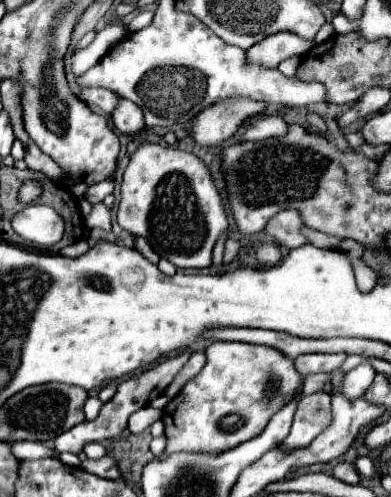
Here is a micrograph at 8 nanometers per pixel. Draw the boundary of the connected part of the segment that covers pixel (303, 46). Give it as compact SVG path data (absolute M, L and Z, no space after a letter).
M276 33L266 37L264 41L252 45L246 53L246 63L256 63L268 69L276 69L280 61L292 55L306 55L316 43L304 41L292 33Z

